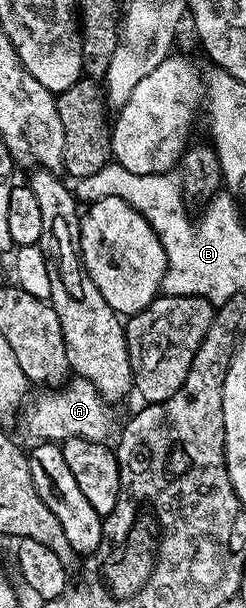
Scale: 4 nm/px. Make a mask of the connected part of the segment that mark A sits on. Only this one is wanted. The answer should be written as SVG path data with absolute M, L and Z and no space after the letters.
M75 375L66 383L58 386L57 391L54 388L47 387L39 392L41 393L36 395L35 402L33 402L33 397L33 400L26 406L25 412L22 414L28 431L31 432L33 436L39 437L35 439L43 443L62 443L70 439L70 437L80 437L81 439L101 442L108 440L107 436L110 435L111 428L115 425L115 413L111 410L114 408L97 392L93 387L93 383L89 383L84 377Z

